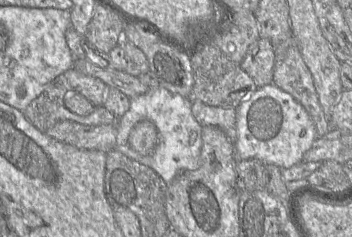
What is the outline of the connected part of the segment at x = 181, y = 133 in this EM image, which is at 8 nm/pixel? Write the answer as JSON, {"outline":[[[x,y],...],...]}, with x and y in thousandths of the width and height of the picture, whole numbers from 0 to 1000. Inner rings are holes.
{"outline":[[[463,363],[423,371],[420,388],[369,414],[364,468],[332,502],[330,629],[375,675],[440,717],[483,776],[511,730],[557,717],[568,700],[574,620],[574,532],[551,498],[534,409],[489,392]],[[403,506],[438,519],[446,544],[449,603],[432,650],[406,658],[364,608],[364,578],[381,527]]]}

